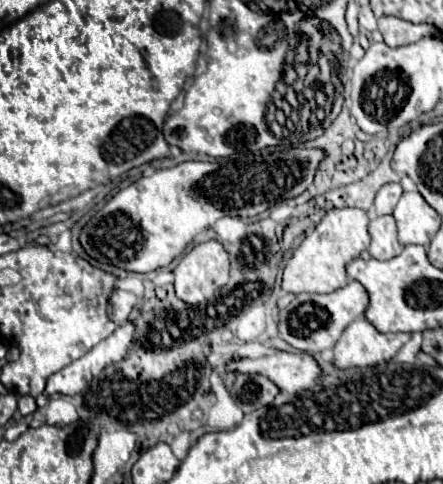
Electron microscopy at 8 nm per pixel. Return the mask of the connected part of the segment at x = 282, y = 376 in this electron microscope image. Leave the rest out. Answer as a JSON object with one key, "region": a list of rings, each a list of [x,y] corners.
{"region":[[[277,351],[257,359],[233,359],[227,363],[225,371],[265,375],[285,393],[305,391],[319,381],[319,367],[307,353]]]}

